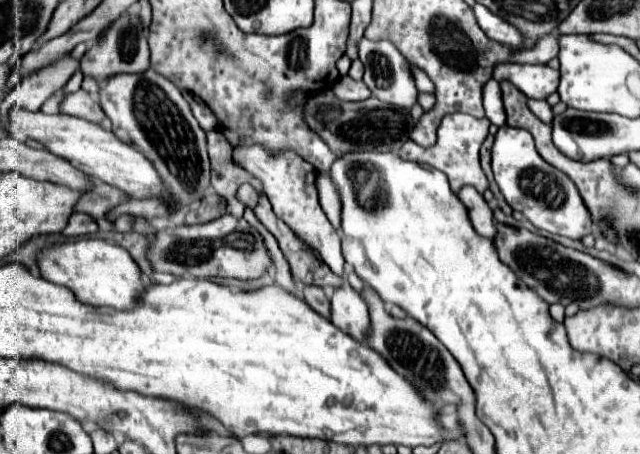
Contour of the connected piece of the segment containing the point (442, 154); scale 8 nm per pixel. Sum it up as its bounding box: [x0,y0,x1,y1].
[398,113,490,193]

